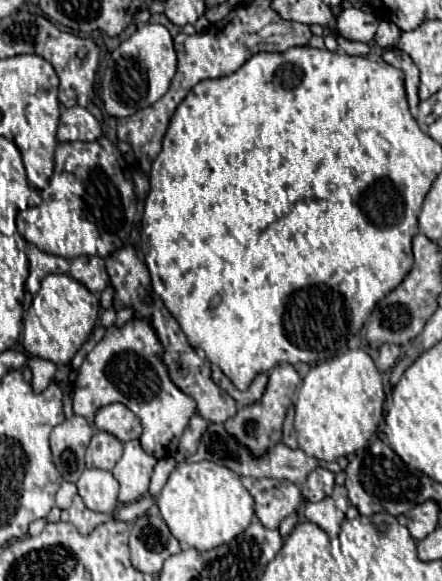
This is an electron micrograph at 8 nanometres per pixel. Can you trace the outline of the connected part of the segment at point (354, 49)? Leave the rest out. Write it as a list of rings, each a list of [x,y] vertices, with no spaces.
[[[337,37],[339,49],[347,55],[369,55],[369,45],[357,43],[357,41],[345,41],[343,37]]]

